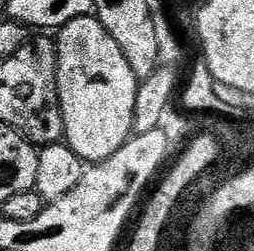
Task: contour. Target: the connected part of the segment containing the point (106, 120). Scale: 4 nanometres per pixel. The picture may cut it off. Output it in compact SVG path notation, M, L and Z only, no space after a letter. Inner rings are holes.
M95 16L75 18L65 24L57 34L59 48L59 67L57 68L57 84L59 85L59 103L63 117L63 138L67 146L81 156L84 163L94 164L106 162L125 143L130 141L134 131L134 105L140 79L135 77L125 52L117 44L117 40L109 34Z

